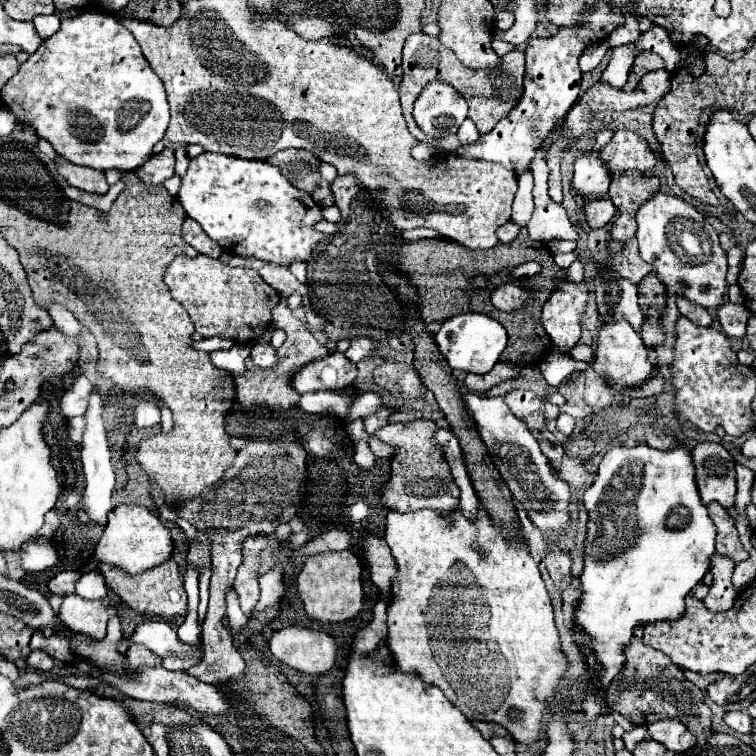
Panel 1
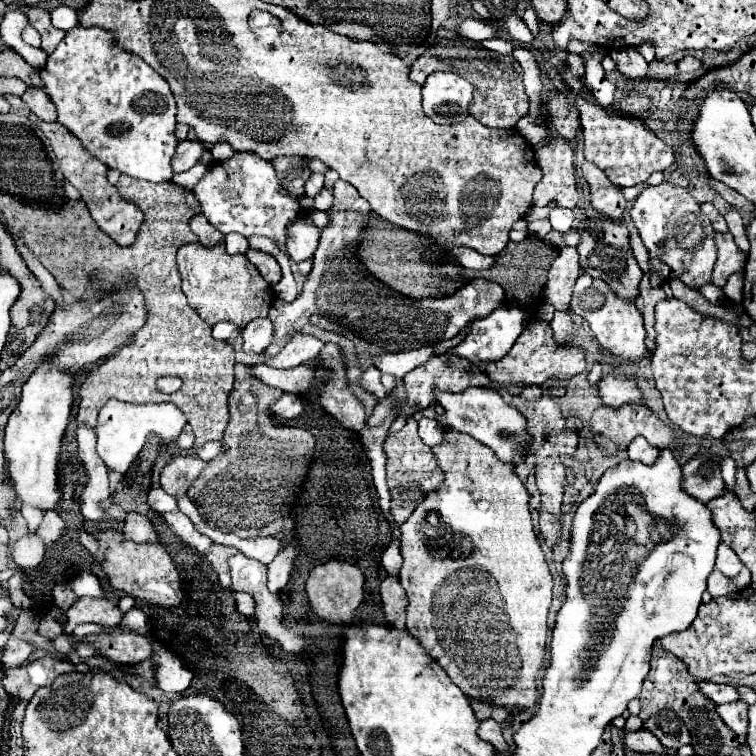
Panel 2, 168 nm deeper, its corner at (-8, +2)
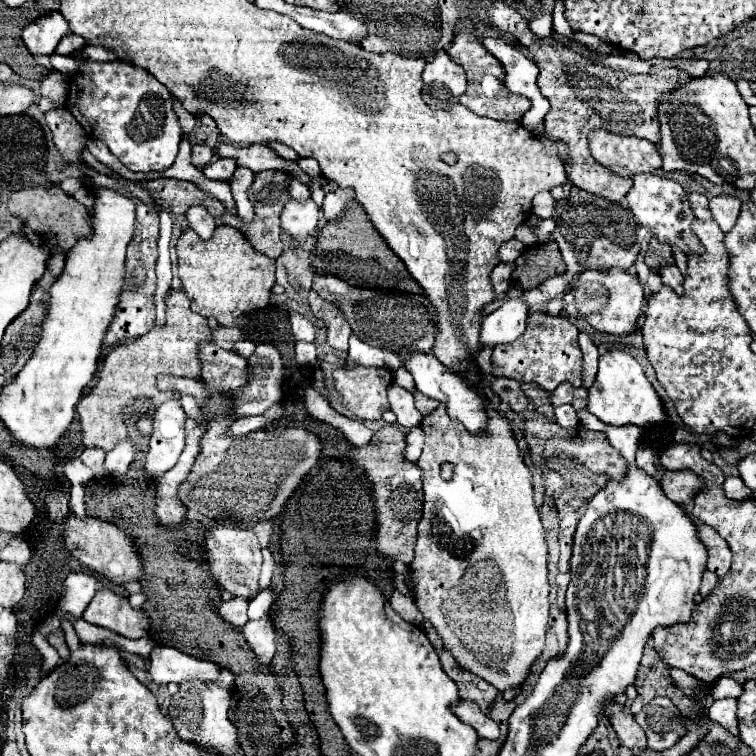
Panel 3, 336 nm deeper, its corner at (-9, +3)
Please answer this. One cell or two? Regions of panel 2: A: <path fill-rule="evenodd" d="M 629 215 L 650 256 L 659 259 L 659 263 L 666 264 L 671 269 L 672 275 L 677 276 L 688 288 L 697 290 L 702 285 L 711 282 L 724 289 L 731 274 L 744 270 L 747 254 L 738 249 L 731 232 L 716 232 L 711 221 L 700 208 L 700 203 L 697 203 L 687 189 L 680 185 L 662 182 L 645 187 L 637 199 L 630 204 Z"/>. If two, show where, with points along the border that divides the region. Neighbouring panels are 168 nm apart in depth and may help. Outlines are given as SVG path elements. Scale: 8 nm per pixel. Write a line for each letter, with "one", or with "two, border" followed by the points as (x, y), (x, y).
A: two, border (715, 231), (713, 241), (716, 250), (716, 261), (710, 272), (710, 281)

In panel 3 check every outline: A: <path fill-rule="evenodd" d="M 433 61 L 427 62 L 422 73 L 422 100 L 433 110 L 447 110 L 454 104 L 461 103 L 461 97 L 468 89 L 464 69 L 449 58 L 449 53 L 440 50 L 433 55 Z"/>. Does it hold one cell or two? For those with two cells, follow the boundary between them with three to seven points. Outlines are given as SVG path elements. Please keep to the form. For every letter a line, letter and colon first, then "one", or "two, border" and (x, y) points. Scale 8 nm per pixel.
A: one

